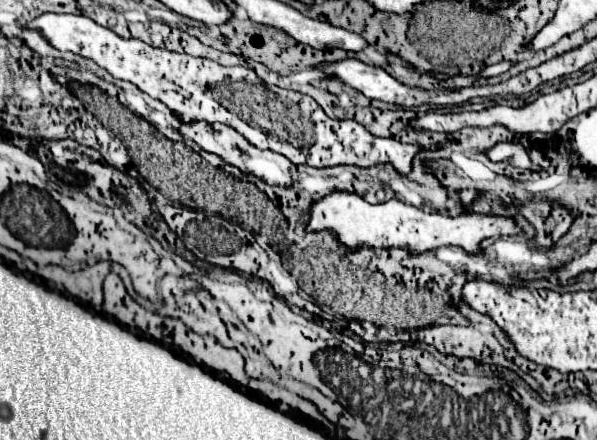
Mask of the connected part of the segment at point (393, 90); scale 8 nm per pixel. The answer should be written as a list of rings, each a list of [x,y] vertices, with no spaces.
[[[345,59],[341,63],[327,63],[323,65],[327,71],[333,71],[335,77],[343,83],[347,83],[349,87],[361,91],[365,97],[369,99],[379,99],[379,101],[387,101],[387,103],[395,103],[395,105],[401,105],[401,107],[419,107],[423,103],[429,103],[429,105],[449,105],[451,101],[453,103],[459,103],[463,99],[457,97],[457,91],[453,91],[453,99],[451,99],[451,91],[449,89],[433,89],[433,91],[425,91],[425,89],[419,89],[419,87],[407,87],[403,83],[399,83],[397,79],[393,79],[387,71],[383,71],[381,67],[371,67],[371,65],[365,65],[357,59]]]

